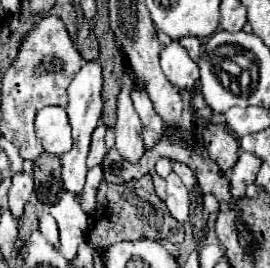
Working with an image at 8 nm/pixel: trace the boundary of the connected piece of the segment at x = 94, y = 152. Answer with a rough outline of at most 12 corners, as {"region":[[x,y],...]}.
{"region":[[105,127],[93,131],[87,167],[101,165],[105,153]]}

